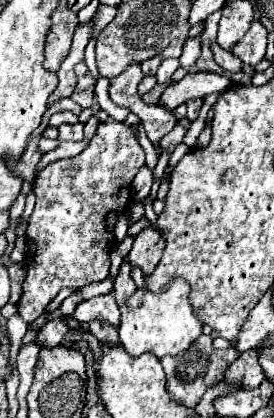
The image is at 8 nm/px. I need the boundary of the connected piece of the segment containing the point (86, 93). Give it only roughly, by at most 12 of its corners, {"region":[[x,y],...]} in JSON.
{"region":[[80,61],[74,71],[78,83],[70,95],[80,107],[94,101],[94,79]]}

